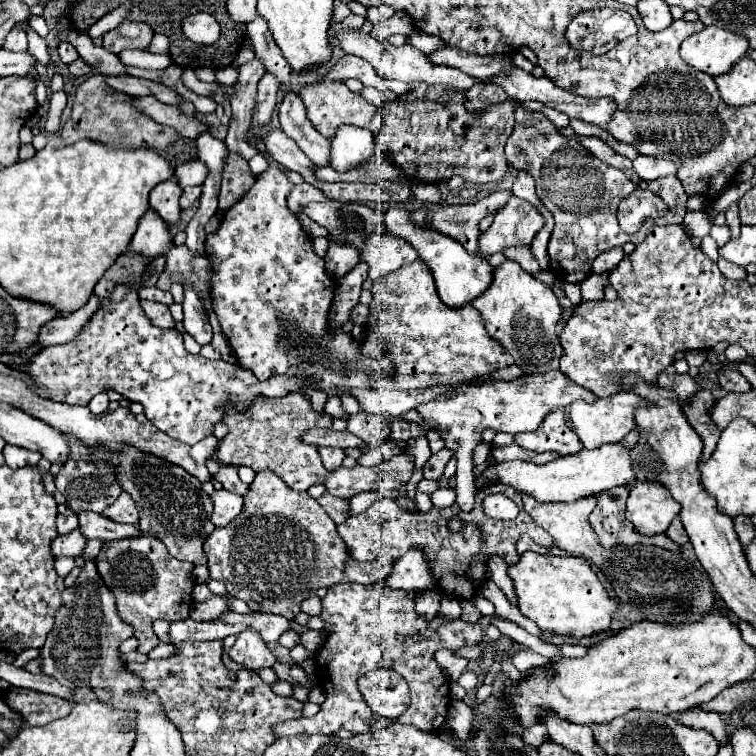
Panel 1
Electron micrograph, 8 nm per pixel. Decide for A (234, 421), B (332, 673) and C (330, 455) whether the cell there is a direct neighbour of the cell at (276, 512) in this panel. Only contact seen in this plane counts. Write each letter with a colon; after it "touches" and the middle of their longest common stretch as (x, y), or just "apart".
A: touches (281, 479)
B: touches (356, 582)
C: apart

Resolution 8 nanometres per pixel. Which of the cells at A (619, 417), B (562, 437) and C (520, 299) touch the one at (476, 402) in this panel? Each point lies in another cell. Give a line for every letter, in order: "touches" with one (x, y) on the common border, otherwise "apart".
A: touches (580, 400)
B: touches (540, 422)
C: touches (541, 372)

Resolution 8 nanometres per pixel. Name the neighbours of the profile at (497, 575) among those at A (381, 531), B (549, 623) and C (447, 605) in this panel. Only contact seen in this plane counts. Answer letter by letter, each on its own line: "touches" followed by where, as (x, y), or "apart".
A: touches (498, 557)
B: touches (512, 585)
C: apart

